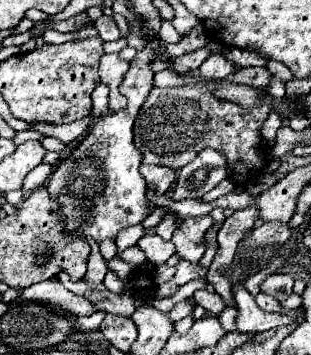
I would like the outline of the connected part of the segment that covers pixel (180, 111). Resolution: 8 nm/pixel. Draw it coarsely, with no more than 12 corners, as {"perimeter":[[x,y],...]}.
{"perimeter":[[153,87],[133,125],[143,163],[211,147],[247,187],[267,165],[269,105]]}

